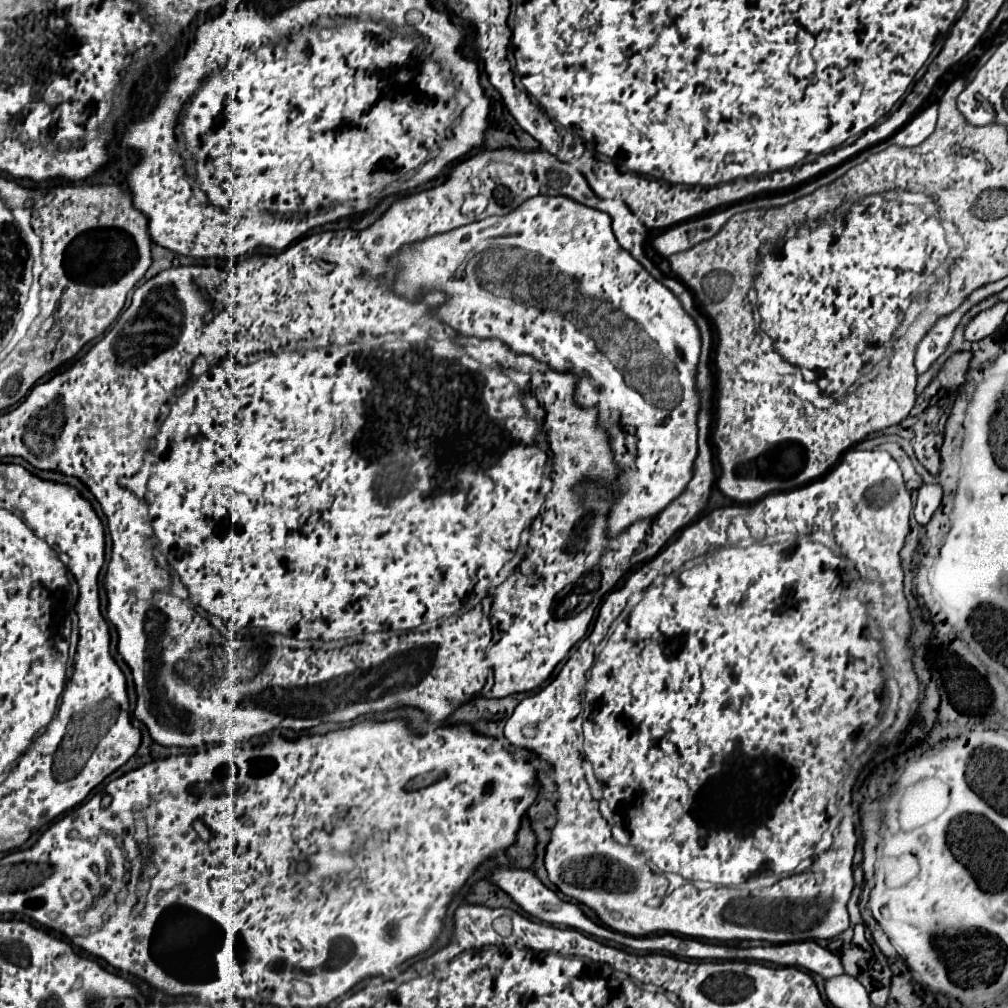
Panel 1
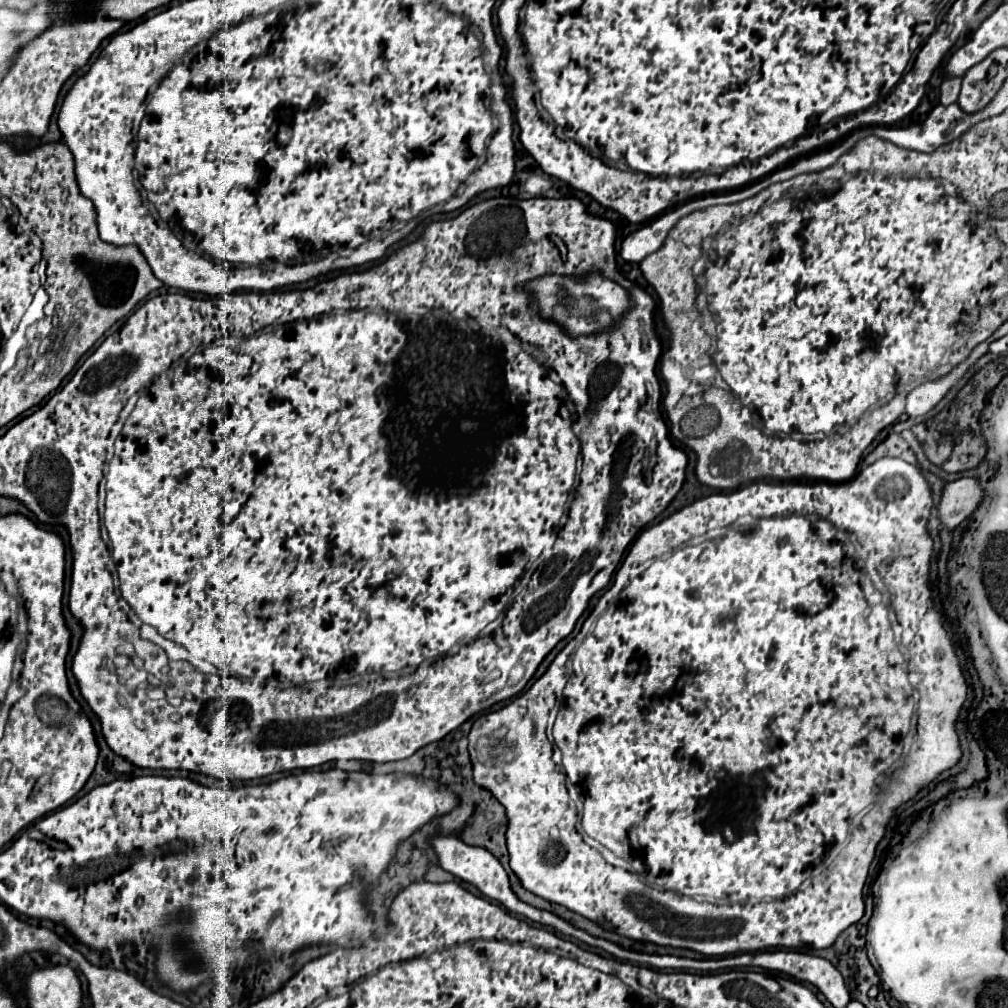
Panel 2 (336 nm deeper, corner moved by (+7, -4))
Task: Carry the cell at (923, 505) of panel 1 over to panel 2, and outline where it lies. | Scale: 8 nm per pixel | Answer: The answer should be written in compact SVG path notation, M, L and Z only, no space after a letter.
M963 477L949 483L939 503L939 515L943 525L955 529L961 521L973 515L973 511L983 503L983 499L985 489L975 477Z

